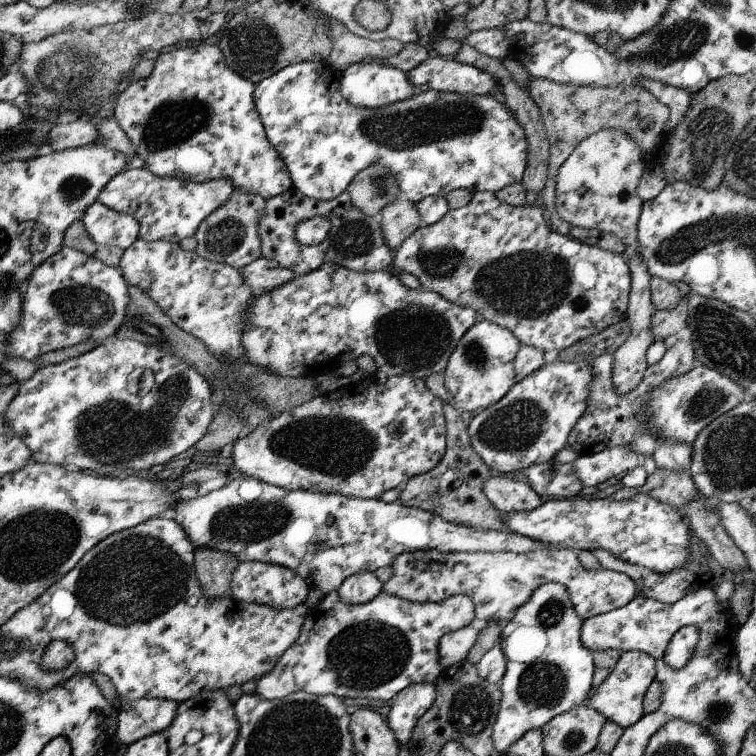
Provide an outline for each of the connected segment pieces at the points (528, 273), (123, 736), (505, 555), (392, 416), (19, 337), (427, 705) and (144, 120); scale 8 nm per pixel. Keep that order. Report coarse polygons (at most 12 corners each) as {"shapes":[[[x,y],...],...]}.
{"shapes":[[[490,191],[406,238],[422,287],[552,358],[626,318],[624,256]],[[157,698],[121,702],[120,744],[130,746],[166,733],[176,701]],[[575,549],[399,554],[382,591],[413,603],[466,595],[475,617],[438,643],[444,669],[544,583],[585,621],[634,600],[627,574]],[[372,373],[233,442],[234,473],[380,499],[447,447],[424,379]],[[63,246],[34,269],[8,359],[112,340],[130,284]],[[435,683],[407,686],[386,720],[406,748],[415,724],[431,708]],[[218,45],[160,53],[116,120],[164,178],[293,188],[257,84]]]}

